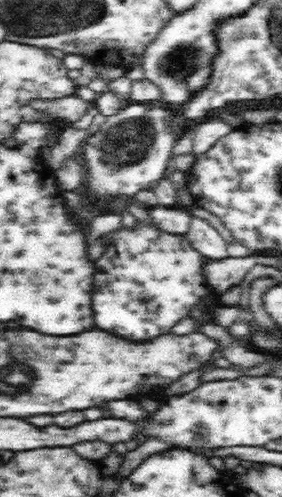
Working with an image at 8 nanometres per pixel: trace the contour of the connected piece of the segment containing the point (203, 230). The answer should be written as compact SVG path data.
M192 218L188 240L200 254L208 258L228 258L230 256L226 240L220 236L220 232L214 226L210 226L202 218Z

